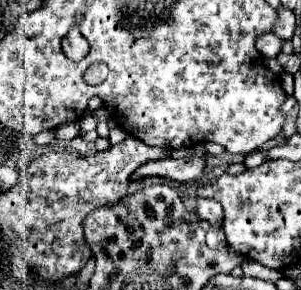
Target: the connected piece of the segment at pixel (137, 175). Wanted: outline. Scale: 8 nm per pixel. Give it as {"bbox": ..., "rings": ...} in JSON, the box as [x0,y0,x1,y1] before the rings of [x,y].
{"bbox":[130,155,204,183],"rings":[[[192,155],[186,159],[174,159],[174,157],[166,157],[166,159],[158,159],[158,161],[150,161],[144,163],[142,167],[138,167],[138,171],[134,171],[134,175],[130,177],[130,181],[136,179],[144,179],[144,177],[164,177],[164,179],[172,179],[178,183],[188,183],[200,177],[200,173],[204,171],[204,155]]]}

